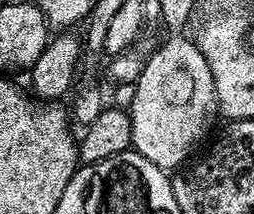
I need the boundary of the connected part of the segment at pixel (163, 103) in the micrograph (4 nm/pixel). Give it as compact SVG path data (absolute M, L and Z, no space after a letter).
M185 35L168 36L165 41L151 57L146 58L144 69L133 87L135 91L129 112L132 117L132 148L161 170L173 171L187 161L185 159L206 137L214 117L217 117L218 109L210 65L196 42Z

